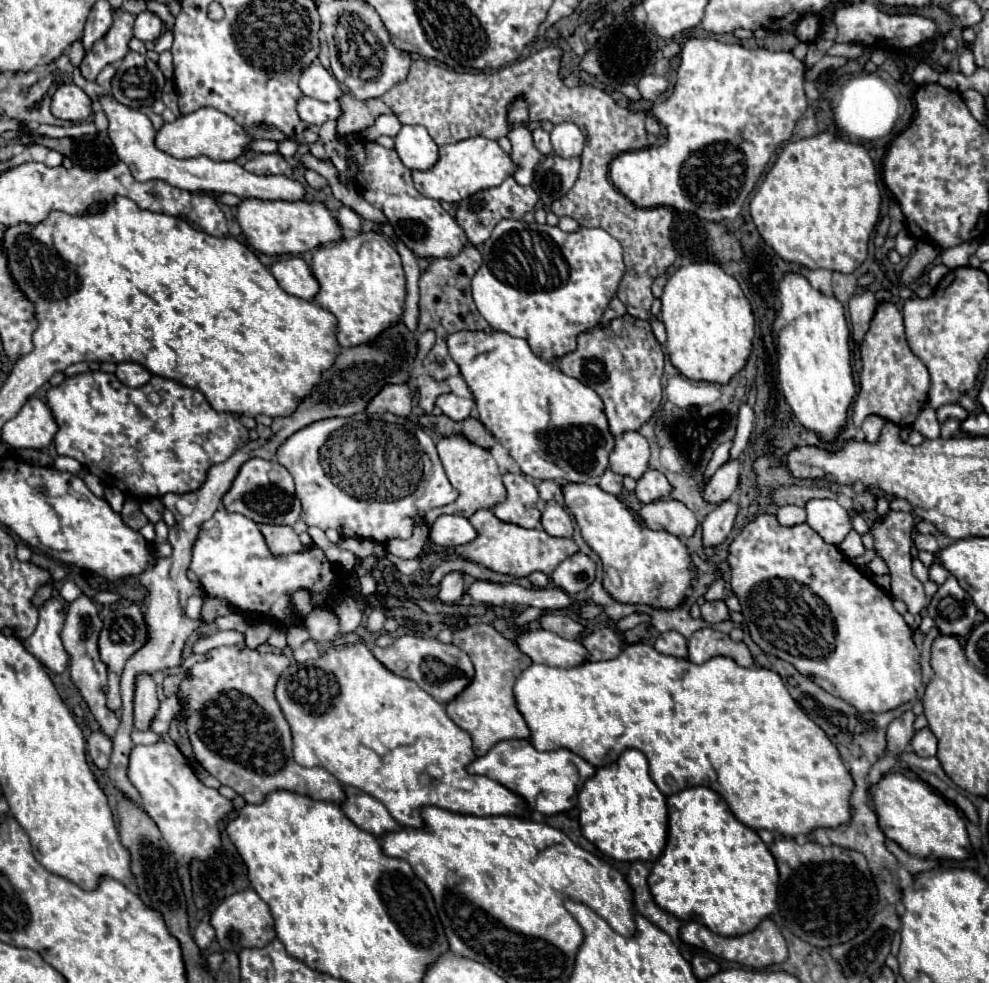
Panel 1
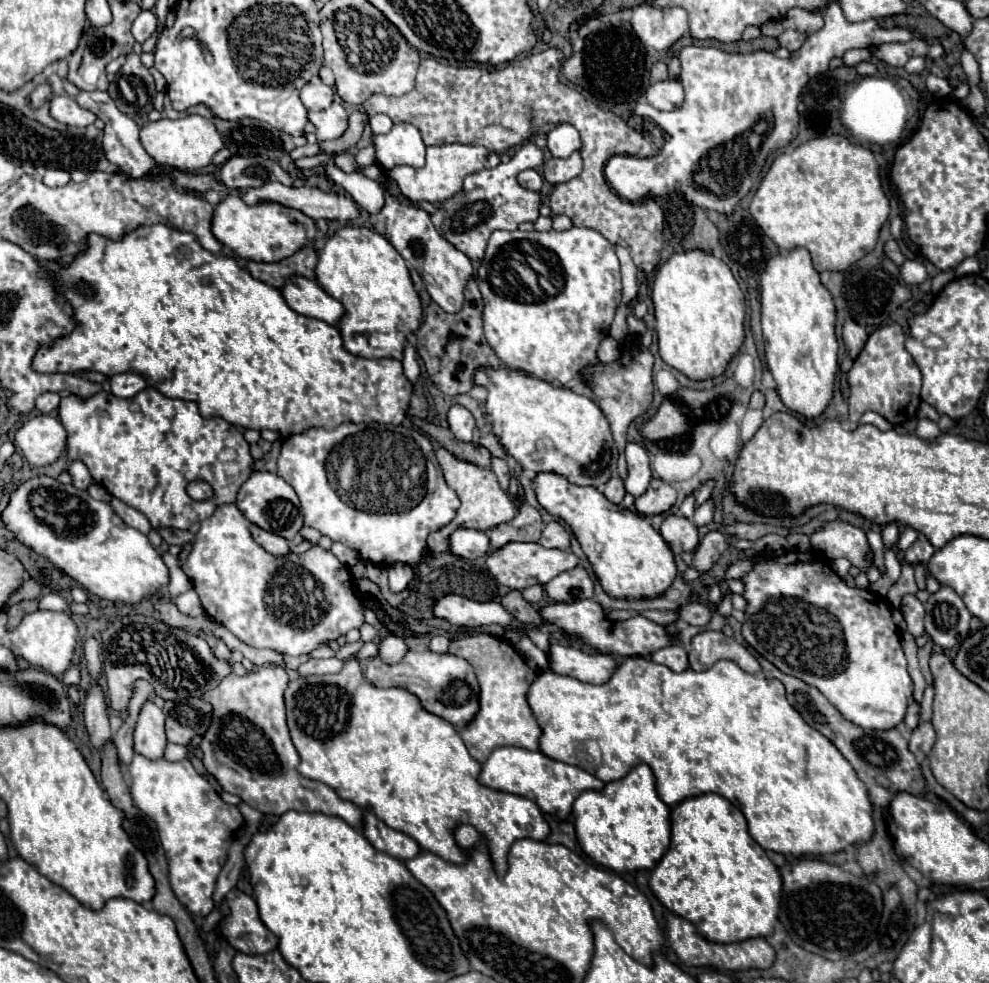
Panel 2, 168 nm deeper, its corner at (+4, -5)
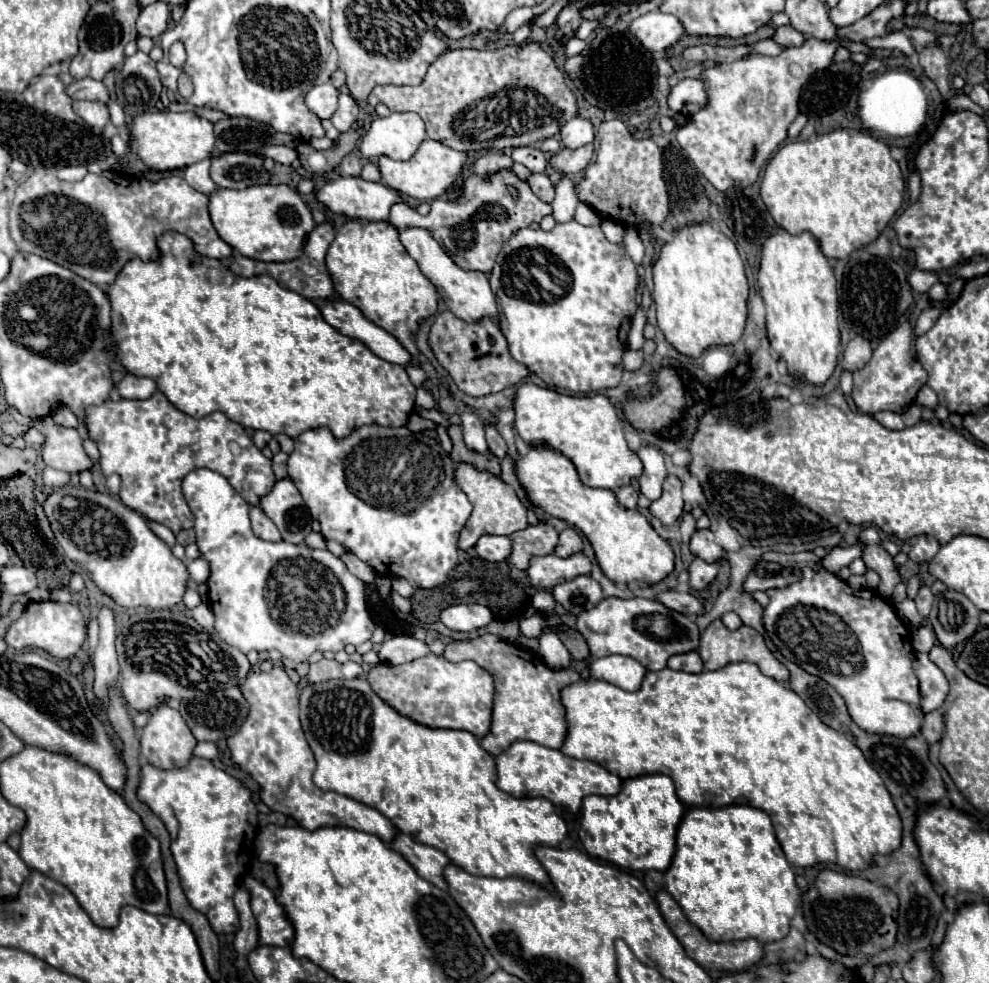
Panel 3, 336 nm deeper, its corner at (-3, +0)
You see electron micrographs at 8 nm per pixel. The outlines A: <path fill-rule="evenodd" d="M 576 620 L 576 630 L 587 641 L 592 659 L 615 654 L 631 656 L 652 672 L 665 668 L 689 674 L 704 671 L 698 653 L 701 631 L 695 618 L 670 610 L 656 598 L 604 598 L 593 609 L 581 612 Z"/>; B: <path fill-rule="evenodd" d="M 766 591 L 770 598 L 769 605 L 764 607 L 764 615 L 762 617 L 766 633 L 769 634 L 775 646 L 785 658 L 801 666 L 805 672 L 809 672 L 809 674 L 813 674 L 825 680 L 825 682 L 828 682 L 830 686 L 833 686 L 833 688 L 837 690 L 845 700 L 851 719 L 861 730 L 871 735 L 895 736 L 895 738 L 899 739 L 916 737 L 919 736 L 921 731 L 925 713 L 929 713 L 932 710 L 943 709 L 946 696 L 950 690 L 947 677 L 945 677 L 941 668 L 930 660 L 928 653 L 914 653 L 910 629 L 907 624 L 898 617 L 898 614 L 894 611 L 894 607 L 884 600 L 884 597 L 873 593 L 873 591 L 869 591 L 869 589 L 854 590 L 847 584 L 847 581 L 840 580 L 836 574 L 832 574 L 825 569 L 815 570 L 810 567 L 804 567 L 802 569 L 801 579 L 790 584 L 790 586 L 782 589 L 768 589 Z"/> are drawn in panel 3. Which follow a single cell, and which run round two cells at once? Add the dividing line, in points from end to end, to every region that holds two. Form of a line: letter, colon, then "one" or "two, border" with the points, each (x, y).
A: two, border (697, 651), (687, 651), (673, 655), (667, 661), (668, 667)
B: two, border (915, 654), (911, 660), (911, 667), (918, 680), (919, 705), (924, 713)

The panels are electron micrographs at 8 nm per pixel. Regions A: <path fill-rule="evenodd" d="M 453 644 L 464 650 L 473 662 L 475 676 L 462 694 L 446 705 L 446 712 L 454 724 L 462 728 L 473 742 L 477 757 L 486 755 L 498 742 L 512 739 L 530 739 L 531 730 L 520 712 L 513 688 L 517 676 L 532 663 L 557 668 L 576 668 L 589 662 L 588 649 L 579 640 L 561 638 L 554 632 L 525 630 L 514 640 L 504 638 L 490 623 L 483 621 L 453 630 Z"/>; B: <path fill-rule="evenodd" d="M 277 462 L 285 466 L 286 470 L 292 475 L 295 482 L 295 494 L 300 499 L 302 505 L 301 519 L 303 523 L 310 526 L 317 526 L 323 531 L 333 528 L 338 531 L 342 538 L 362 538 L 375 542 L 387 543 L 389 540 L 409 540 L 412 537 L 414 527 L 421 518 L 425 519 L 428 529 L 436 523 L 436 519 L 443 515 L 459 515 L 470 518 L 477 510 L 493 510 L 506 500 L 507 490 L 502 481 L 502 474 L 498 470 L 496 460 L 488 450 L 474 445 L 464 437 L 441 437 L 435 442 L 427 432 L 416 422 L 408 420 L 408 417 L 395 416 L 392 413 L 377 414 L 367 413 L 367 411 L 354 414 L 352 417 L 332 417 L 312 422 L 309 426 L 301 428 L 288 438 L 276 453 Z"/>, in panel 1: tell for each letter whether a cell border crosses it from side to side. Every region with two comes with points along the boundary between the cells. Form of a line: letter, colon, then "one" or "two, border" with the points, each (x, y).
A: two, border (515, 639), (517, 646), (533, 662)
B: two, border (436, 442), (436, 452), (441, 466), (458, 495), (453, 501), (433, 508), (425, 517)

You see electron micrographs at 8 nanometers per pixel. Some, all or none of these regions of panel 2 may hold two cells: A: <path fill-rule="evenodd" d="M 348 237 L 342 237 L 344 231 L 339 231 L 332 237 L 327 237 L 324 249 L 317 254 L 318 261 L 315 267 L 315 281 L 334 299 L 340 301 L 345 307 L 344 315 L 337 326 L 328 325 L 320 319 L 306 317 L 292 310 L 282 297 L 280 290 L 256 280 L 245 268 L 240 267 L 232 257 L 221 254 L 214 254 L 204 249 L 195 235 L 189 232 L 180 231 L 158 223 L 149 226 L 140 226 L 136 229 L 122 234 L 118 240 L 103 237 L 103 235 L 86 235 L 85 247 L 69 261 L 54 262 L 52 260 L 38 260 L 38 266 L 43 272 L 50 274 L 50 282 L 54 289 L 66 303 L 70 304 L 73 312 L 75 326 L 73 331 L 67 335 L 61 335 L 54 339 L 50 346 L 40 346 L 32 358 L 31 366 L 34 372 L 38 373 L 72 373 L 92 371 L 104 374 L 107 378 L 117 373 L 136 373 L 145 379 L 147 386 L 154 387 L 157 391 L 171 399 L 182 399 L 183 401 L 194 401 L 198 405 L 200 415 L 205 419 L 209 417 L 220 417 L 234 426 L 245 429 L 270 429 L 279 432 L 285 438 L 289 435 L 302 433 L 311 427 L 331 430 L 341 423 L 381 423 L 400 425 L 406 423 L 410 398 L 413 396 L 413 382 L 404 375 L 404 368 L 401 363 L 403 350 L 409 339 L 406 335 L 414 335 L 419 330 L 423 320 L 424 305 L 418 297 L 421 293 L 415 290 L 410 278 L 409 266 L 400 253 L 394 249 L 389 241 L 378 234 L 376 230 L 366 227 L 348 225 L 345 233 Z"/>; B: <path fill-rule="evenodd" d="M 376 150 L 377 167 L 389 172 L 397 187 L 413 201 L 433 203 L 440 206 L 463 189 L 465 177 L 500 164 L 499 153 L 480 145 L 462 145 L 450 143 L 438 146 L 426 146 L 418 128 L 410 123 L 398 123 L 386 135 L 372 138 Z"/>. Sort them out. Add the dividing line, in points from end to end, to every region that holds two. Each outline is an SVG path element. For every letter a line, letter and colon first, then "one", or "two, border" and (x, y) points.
A: two, border (337, 326), (342, 345), (353, 354), (368, 358), (391, 357), (400, 360)
B: two, border (427, 146), (425, 149), (425, 162), (420, 168), (399, 165), (393, 166), (389, 171)

